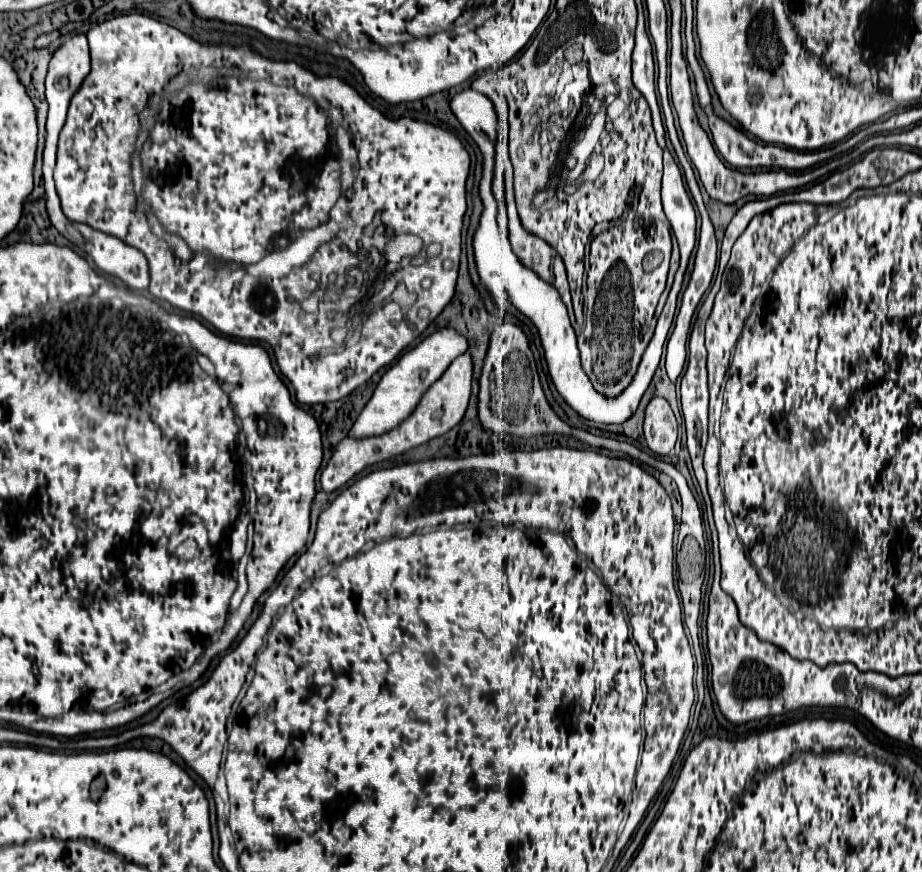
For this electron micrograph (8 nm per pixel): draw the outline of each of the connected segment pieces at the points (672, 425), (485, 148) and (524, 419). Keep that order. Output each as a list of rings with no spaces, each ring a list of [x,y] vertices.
[[[653,398],[645,412],[645,440],[651,452],[667,456],[677,442],[677,420],[665,398]]]
[[[467,88],[453,96],[451,110],[467,134],[475,140],[483,154],[483,162],[495,160],[497,140],[497,114],[493,102],[481,92]]]
[[[503,322],[491,336],[491,346],[489,352],[485,356],[483,368],[481,368],[481,376],[479,376],[479,394],[477,394],[477,408],[479,408],[479,422],[487,432],[493,434],[509,434],[509,436],[519,436],[519,438],[531,438],[531,436],[545,436],[545,434],[563,434],[563,436],[571,436],[577,438],[593,448],[607,448],[613,452],[623,452],[633,460],[639,460],[667,476],[671,476],[681,492],[681,500],[683,500],[683,514],[701,514],[697,500],[693,498],[687,480],[683,478],[683,474],[669,462],[663,462],[651,454],[641,452],[639,448],[635,448],[629,442],[619,442],[613,438],[601,438],[601,436],[593,436],[589,432],[577,430],[567,426],[565,422],[559,420],[559,416],[551,410],[551,406],[545,400],[545,394],[541,390],[539,384],[539,376],[535,370],[535,360],[533,360],[533,352],[529,348],[529,340],[523,334],[523,330],[511,322]]]

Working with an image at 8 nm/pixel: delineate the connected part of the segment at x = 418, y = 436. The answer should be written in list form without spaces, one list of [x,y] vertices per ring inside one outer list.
[[[465,352],[463,356],[459,356],[457,360],[453,360],[453,364],[447,368],[447,372],[427,390],[427,394],[423,396],[423,400],[419,402],[417,410],[405,420],[401,422],[401,426],[397,426],[395,430],[377,436],[377,438],[363,438],[363,440],[353,440],[353,438],[345,438],[339,442],[339,446],[335,448],[327,468],[321,474],[321,486],[327,494],[335,492],[337,488],[345,486],[355,474],[363,472],[365,468],[389,460],[393,456],[399,456],[419,444],[425,444],[437,436],[443,436],[445,432],[449,432],[453,426],[457,426],[467,410],[467,402],[471,396],[471,380],[473,380],[473,362],[469,352]]]

